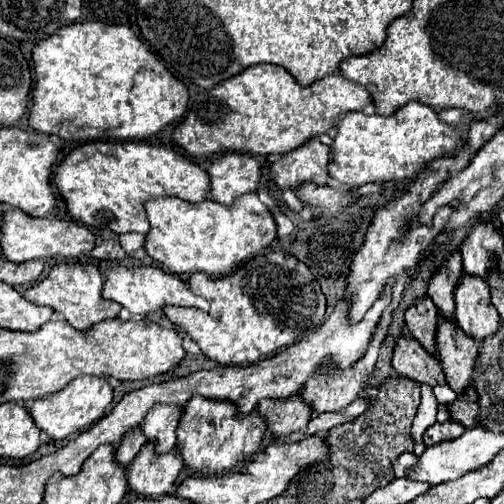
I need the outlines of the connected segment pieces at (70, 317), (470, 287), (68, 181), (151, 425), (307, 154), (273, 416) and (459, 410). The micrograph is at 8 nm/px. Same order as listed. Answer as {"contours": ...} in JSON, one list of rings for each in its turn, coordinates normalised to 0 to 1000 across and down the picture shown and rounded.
{"contours":[[[[117,524],[97,540],[97,548],[89,556],[81,556],[73,567],[58,571],[46,587],[58,599],[109,611],[117,623],[129,627],[129,635],[137,643],[145,643],[153,655],[169,659],[169,655],[181,655],[200,635],[232,631],[240,619],[240,603],[200,587],[204,563],[208,563],[208,552],[196,540],[196,532],[185,524],[169,524],[169,528],[165,524]]],[[[923,544],[903,579],[903,603],[907,643],[942,679],[954,683],[966,667],[990,659],[994,631],[986,611],[974,603],[970,567],[958,563],[958,556],[935,556],[935,548]]],[[[173,282],[153,290],[113,333],[105,365],[133,401],[137,425],[188,456],[224,456],[232,464],[300,456],[288,401],[315,389],[351,389],[379,401],[403,401],[419,377],[415,345],[387,321],[335,290],[288,282]]],[[[308,806],[292,833],[284,837],[284,861],[296,881],[308,881],[308,897],[331,901],[347,889],[347,853],[359,829],[359,810],[339,806]]],[[[617,278],[617,286],[601,286],[601,294],[569,302],[542,321],[534,349],[558,377],[585,377],[609,361],[645,369],[653,357],[653,317],[657,294],[633,278]]],[[[597,782],[577,794],[518,794],[510,817],[530,837],[530,853],[542,869],[577,865],[589,853],[605,853],[621,825],[617,806],[597,790]]],[[[938,766],[927,770],[927,782],[907,786],[907,794],[899,802],[891,802],[887,810],[895,817],[895,829],[903,837],[919,841],[923,849],[950,845],[950,786]]]]}

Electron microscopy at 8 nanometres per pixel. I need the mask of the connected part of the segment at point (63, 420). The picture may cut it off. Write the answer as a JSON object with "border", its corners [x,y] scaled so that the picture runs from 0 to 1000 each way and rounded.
{"border":[[[161,746],[161,750],[149,750],[141,762],[133,762],[133,770],[125,770],[109,786],[73,794],[58,817],[69,841],[77,841],[85,857],[93,857],[109,873],[125,873],[149,861],[153,853],[161,853],[165,845],[188,841],[208,821],[220,794],[224,794],[224,770],[216,766],[212,754],[185,750],[185,746]]]}

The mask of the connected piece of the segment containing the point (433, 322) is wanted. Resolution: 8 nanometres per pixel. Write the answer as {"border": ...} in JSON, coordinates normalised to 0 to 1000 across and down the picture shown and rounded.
{"border":[[[839,591],[827,603],[819,603],[804,619],[804,639],[823,675],[847,694],[863,702],[867,683],[867,643],[871,643],[871,619],[855,591]]]}

